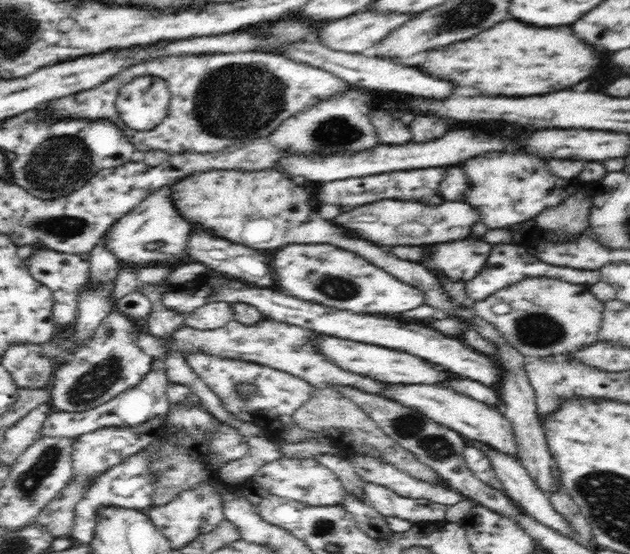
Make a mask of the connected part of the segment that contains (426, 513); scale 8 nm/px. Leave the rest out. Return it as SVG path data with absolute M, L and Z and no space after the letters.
M365 483L363 490L366 503L385 517L399 517L412 524L433 524L444 521L447 515L448 507L445 505L397 496L383 485Z

